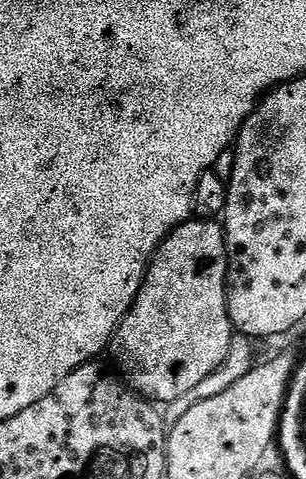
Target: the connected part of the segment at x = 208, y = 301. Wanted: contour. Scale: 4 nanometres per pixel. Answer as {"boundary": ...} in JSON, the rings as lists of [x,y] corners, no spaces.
{"boundary":[[[197,218],[181,223],[157,246],[143,285],[107,348],[108,354],[113,354],[118,367],[116,370],[123,376],[124,382],[137,394],[161,405],[175,401],[175,397],[183,397],[183,393],[195,389],[203,377],[211,377],[211,373],[223,365],[235,334],[233,322],[229,320],[225,292],[229,272],[225,228],[220,222],[208,223]]]}

